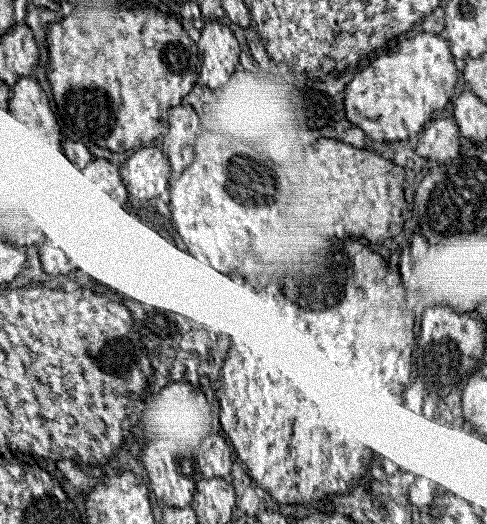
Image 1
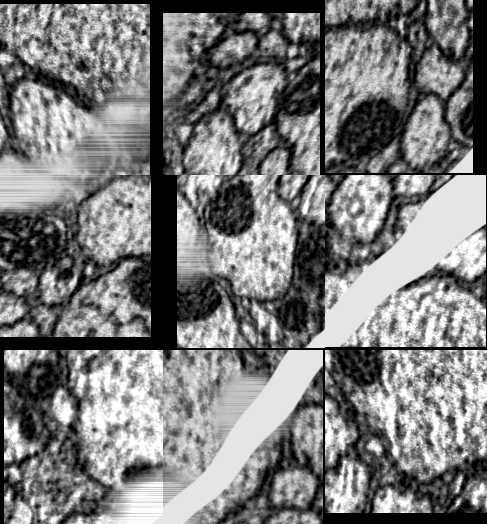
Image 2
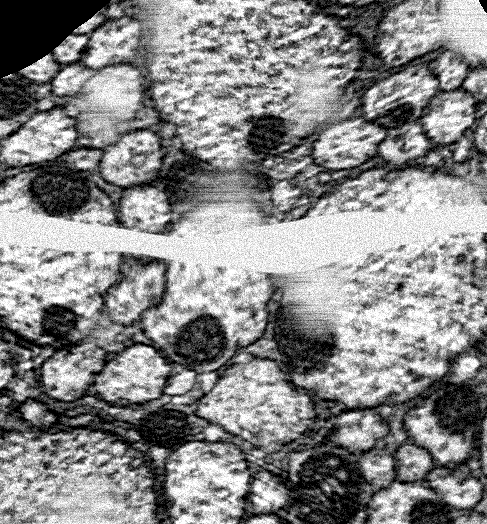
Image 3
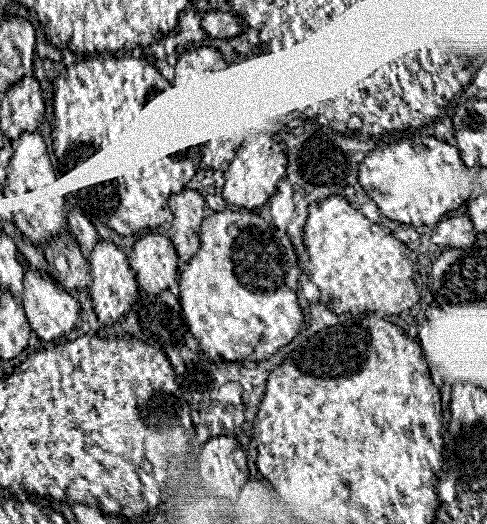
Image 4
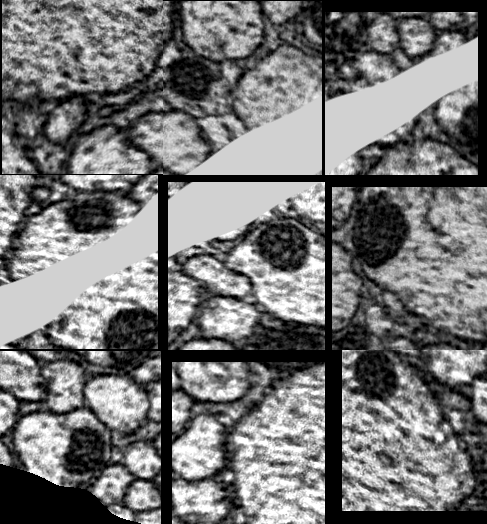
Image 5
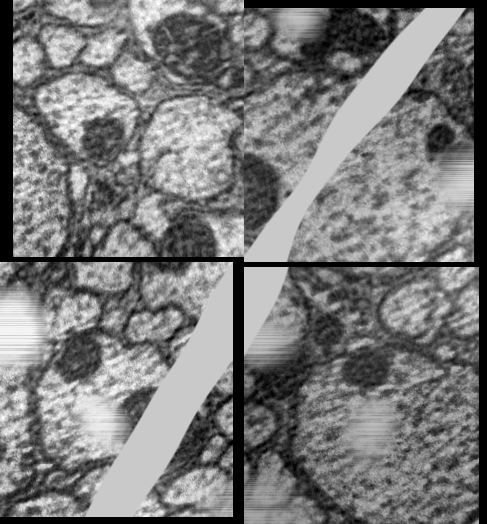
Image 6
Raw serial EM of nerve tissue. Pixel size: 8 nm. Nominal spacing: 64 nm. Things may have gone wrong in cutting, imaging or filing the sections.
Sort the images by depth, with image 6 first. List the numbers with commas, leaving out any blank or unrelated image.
6, 2, 5, 3, 1, 4

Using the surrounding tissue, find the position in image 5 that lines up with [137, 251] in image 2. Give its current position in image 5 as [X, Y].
[353, 195]

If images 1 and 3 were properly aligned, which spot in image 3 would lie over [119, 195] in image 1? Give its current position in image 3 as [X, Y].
[145, 175]

